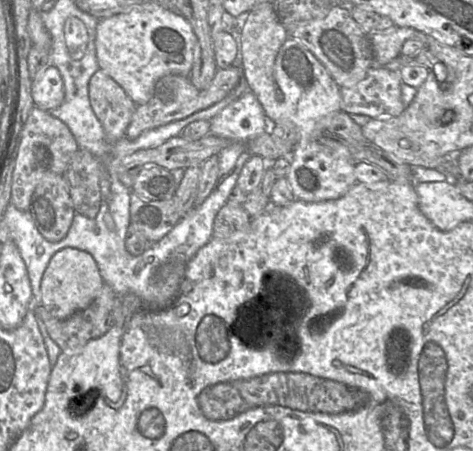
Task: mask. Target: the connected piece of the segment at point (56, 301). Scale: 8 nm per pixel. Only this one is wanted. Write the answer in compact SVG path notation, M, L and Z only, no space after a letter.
M67 247L50 259L41 279L42 305L57 319L66 319L87 308L103 285L94 258L86 251Z

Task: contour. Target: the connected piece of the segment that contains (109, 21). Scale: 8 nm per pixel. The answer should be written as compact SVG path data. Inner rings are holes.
M161 8L131 10L98 20L95 51L99 69L113 79L137 105L146 104L154 85L163 76L189 77L196 37L190 24L178 13Z

